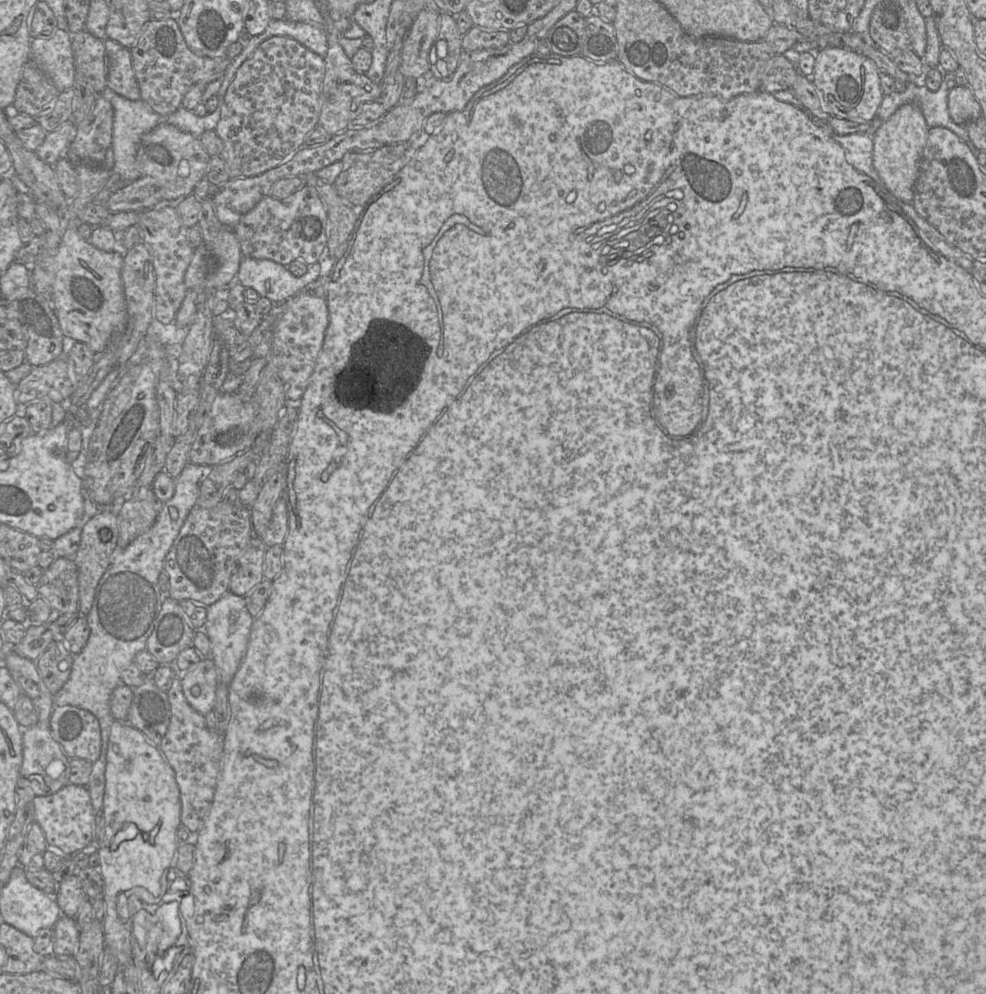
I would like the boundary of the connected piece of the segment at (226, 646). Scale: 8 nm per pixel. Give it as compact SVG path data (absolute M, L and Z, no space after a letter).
M227 592L214 604L207 606L204 630L211 643L210 656L216 665L220 681L230 684L240 667L247 650L254 617L246 607L246 600L232 592Z

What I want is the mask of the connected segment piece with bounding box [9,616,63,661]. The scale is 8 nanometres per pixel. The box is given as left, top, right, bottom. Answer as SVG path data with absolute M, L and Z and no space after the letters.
M27 616L22 625L26 628L24 638L19 644L9 647L12 647L11 649L18 655L32 661L36 661L54 640L63 637L59 634L56 622L32 625Z

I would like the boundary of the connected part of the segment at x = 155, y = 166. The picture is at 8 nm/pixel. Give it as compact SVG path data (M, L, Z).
M166 123L142 136L136 156L141 176L153 178L160 196L166 200L181 200L192 194L198 181L205 177L210 158L200 138Z

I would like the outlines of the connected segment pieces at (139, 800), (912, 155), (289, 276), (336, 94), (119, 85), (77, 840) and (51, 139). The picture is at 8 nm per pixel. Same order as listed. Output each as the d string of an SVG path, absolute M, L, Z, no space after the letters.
M115 720L111 726L104 793L104 839L99 848L100 873L104 880L105 916L102 922L105 947L116 956L119 967L133 962L129 918L119 915L119 895L135 887L146 888L153 896L161 893L163 872L173 866L176 854L176 830L181 824L181 802L174 772L165 760L159 747L153 745L146 736L128 722Z
M911 103L902 105L888 120L872 129L873 164L880 176L877 185L882 191L891 193L902 202L912 203L913 201L928 129L922 111L917 105Z
M242 255L237 273L238 282L251 287L274 304L306 289L326 298L328 276L321 275L319 262L308 265L306 273L295 276L287 267L269 259L254 259Z
M325 14L324 19L327 22L328 50L324 57L324 77L321 85L318 124L330 136L334 136L349 126L349 122L356 116L356 111L364 103L376 101L380 97L382 84L372 82L366 74L360 74L354 69L351 59L338 42L340 34L334 26L334 21L329 14Z
M110 39L104 40L107 58L107 87L118 95L136 101L141 98L130 49Z
M67 783L51 795L34 798L34 820L41 826L48 849L74 856L93 843L95 812L86 786Z
M70 119L54 131L48 132L43 143L35 150L45 163L54 166L60 157L64 157L67 147L76 135L76 125Z

